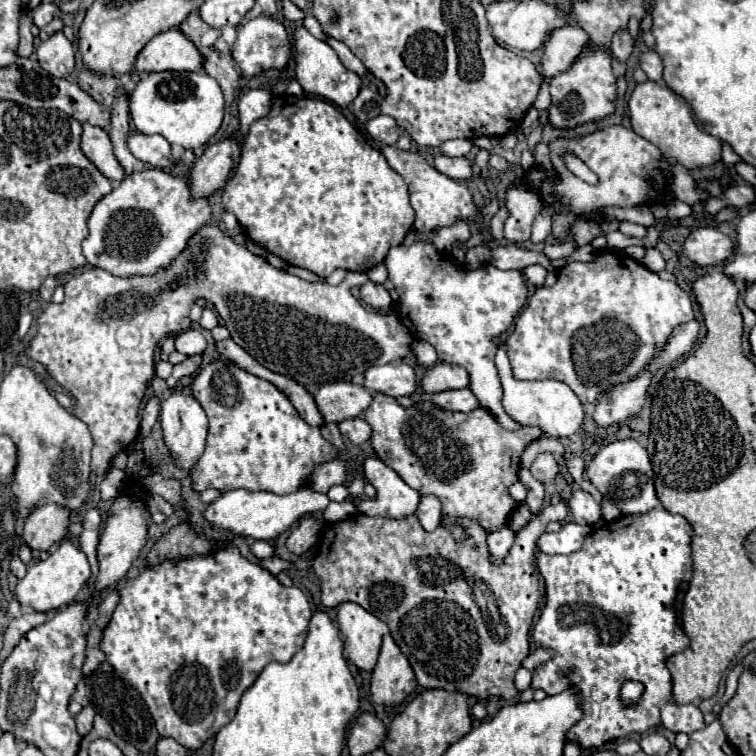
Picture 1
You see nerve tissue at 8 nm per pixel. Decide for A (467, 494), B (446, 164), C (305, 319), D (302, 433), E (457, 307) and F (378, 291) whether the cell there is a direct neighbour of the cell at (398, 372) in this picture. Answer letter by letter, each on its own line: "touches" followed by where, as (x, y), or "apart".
A: touches (385, 394)
B: apart
C: touches (383, 364)
D: apart
E: apart
F: apart

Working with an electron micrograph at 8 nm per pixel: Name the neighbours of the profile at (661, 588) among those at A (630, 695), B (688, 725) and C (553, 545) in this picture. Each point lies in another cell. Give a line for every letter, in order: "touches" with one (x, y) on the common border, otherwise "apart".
A: touches (640, 697)
B: touches (660, 711)
C: touches (571, 552)

